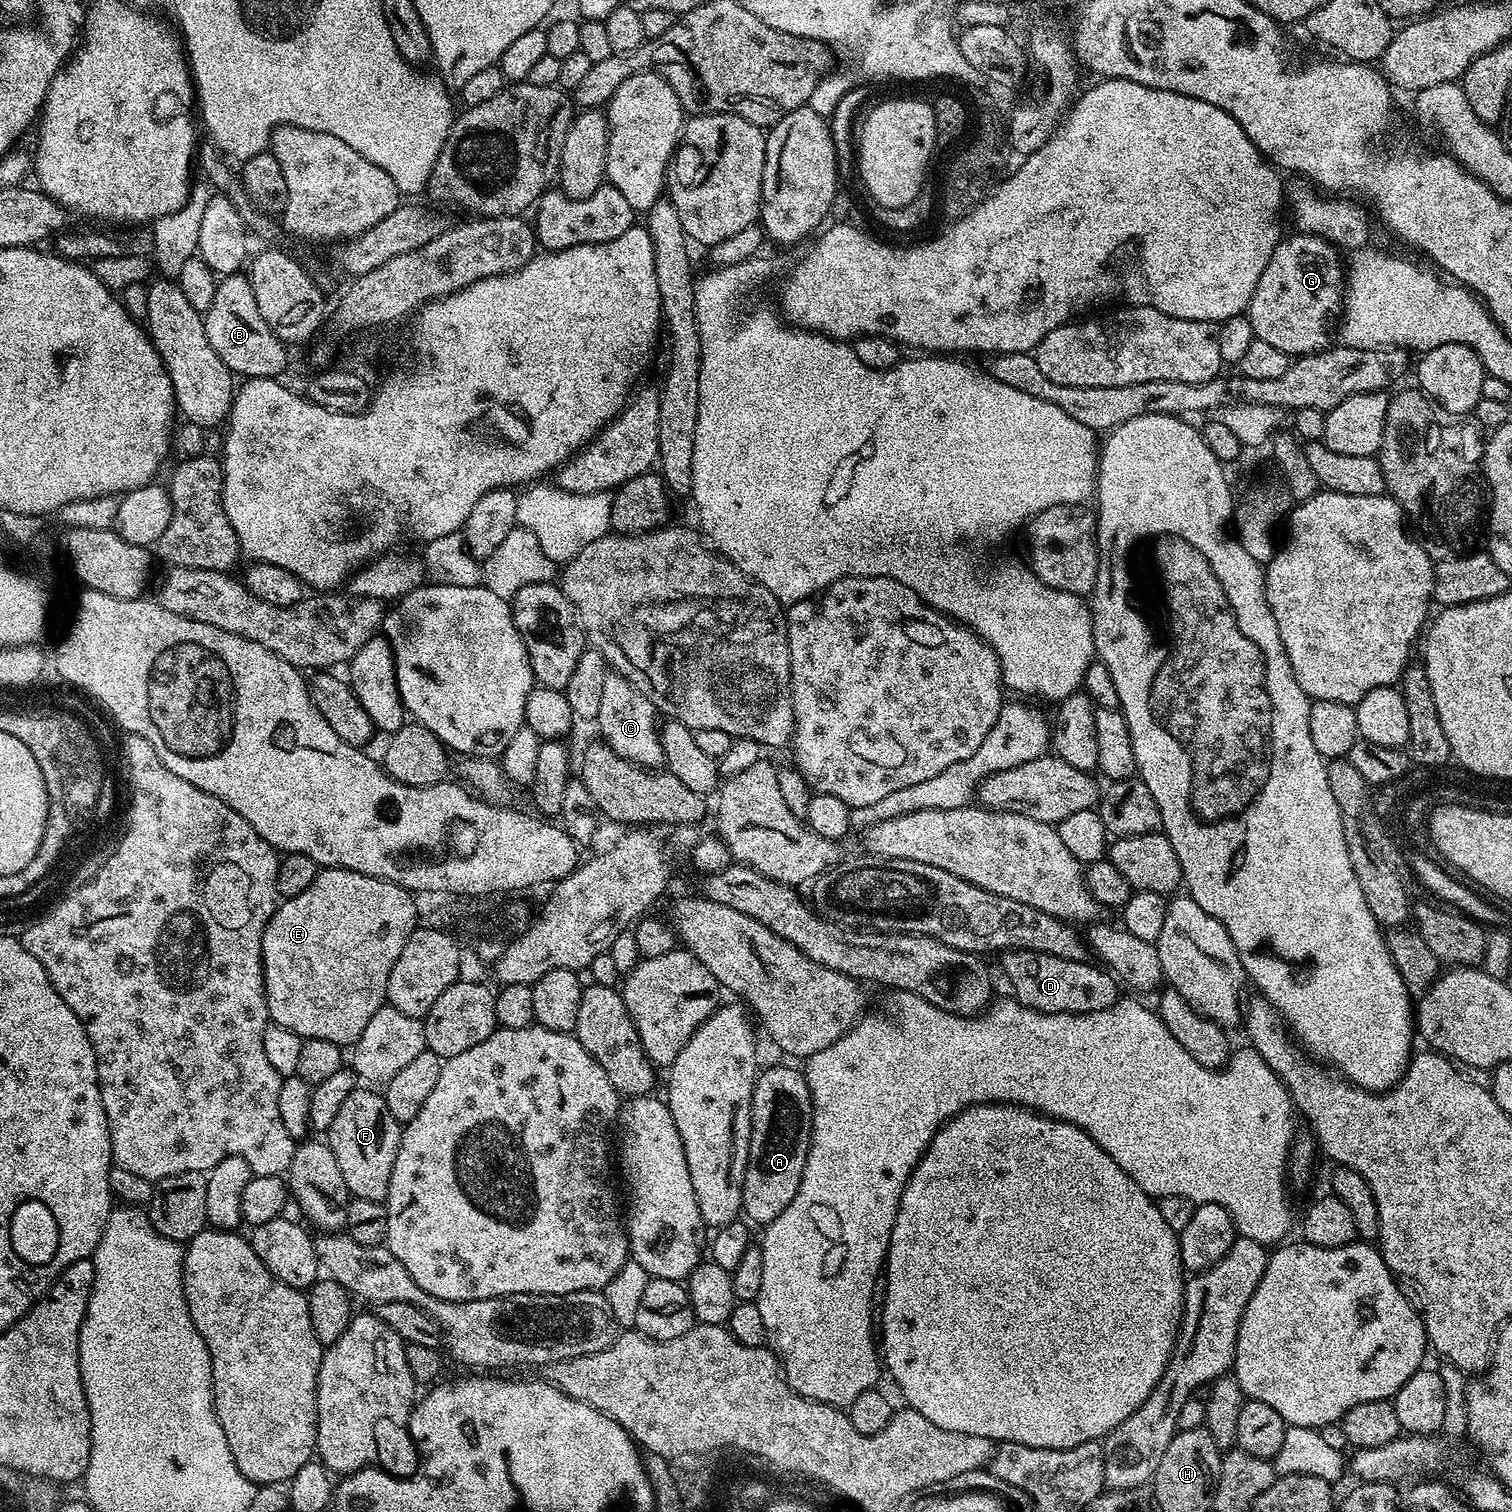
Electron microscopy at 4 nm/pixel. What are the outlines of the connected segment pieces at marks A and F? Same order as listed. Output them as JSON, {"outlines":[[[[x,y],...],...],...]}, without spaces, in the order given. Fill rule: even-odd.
{"outlines":[[[[776,1064],[765,1072],[763,1069],[752,1091],[752,1133],[742,1182],[742,1212],[753,1225],[768,1225],[790,1206],[794,1194],[798,1194],[811,1137],[812,1095],[803,1071],[784,1064]]],[[[358,1086],[342,1102],[334,1122],[330,1122],[326,1142],[346,1178],[349,1193],[355,1198],[370,1198],[370,1202],[385,1203],[390,1190],[390,1174],[394,1170],[394,1158],[398,1154],[402,1125],[390,1114],[383,1095],[368,1086]]]]}

